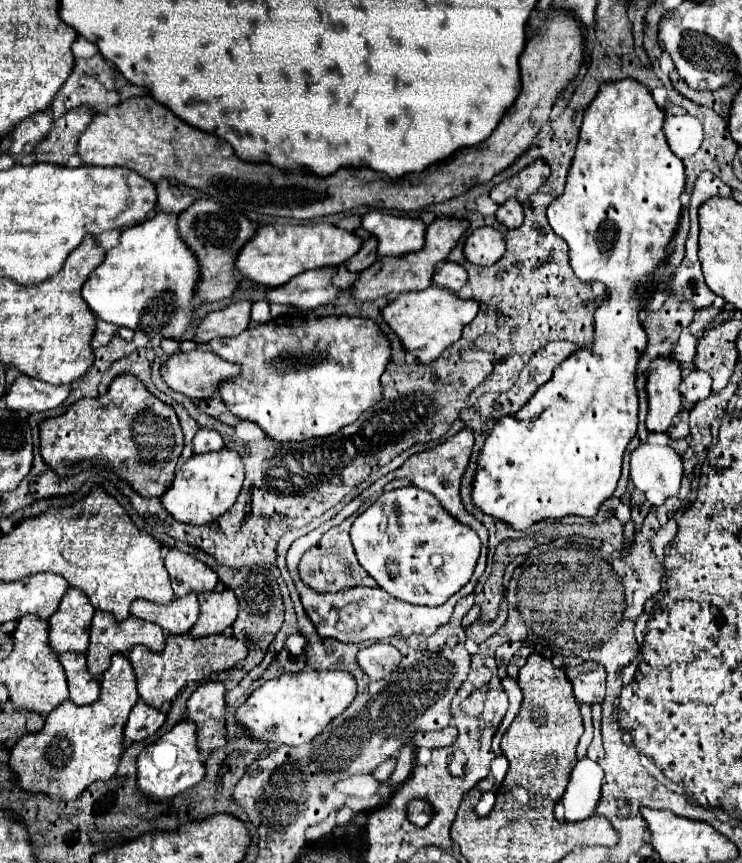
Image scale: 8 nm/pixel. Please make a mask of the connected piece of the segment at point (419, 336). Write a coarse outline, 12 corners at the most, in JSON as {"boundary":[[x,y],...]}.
{"boundary":[[429,286],[383,320],[421,366],[461,338],[479,304]]}

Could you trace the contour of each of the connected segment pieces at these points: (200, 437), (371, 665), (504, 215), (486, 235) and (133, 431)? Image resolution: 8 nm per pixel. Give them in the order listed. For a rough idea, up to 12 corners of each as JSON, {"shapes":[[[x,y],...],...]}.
{"shapes":[[[199,430],[193,438],[193,454],[225,448],[215,430]],[[383,642],[359,650],[359,668],[371,680],[387,678],[401,662]],[[517,200],[501,204],[495,216],[509,230],[523,224]],[[477,228],[465,240],[471,264],[493,266],[505,252],[503,234]],[[129,374],[43,420],[51,470],[97,460],[145,498],[175,478],[183,432]]]}

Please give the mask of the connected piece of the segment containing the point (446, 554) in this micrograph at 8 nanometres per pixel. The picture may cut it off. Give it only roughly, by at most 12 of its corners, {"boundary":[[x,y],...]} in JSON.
{"boundary":[[417,486],[351,526],[359,564],[405,602],[441,606],[479,536]]}

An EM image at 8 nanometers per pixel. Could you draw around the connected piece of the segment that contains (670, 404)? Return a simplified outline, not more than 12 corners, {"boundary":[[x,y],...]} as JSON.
{"boundary":[[653,360],[647,376],[649,432],[667,432],[681,410],[681,368]]}

